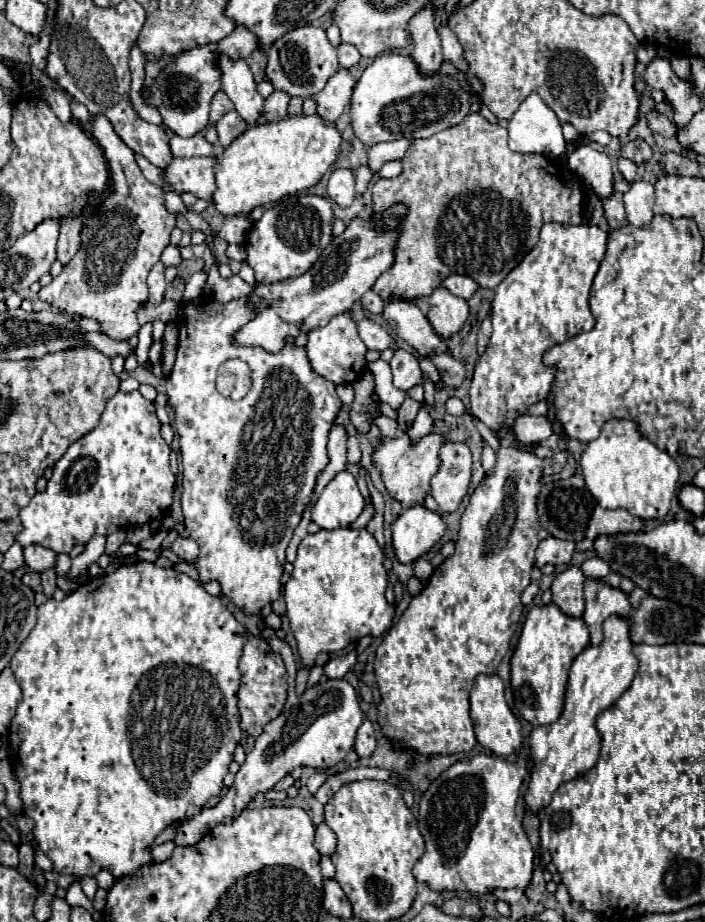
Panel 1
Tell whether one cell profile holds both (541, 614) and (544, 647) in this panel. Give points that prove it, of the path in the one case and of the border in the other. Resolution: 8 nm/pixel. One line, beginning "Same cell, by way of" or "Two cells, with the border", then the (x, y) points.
Same cell, by way of (545, 646)

